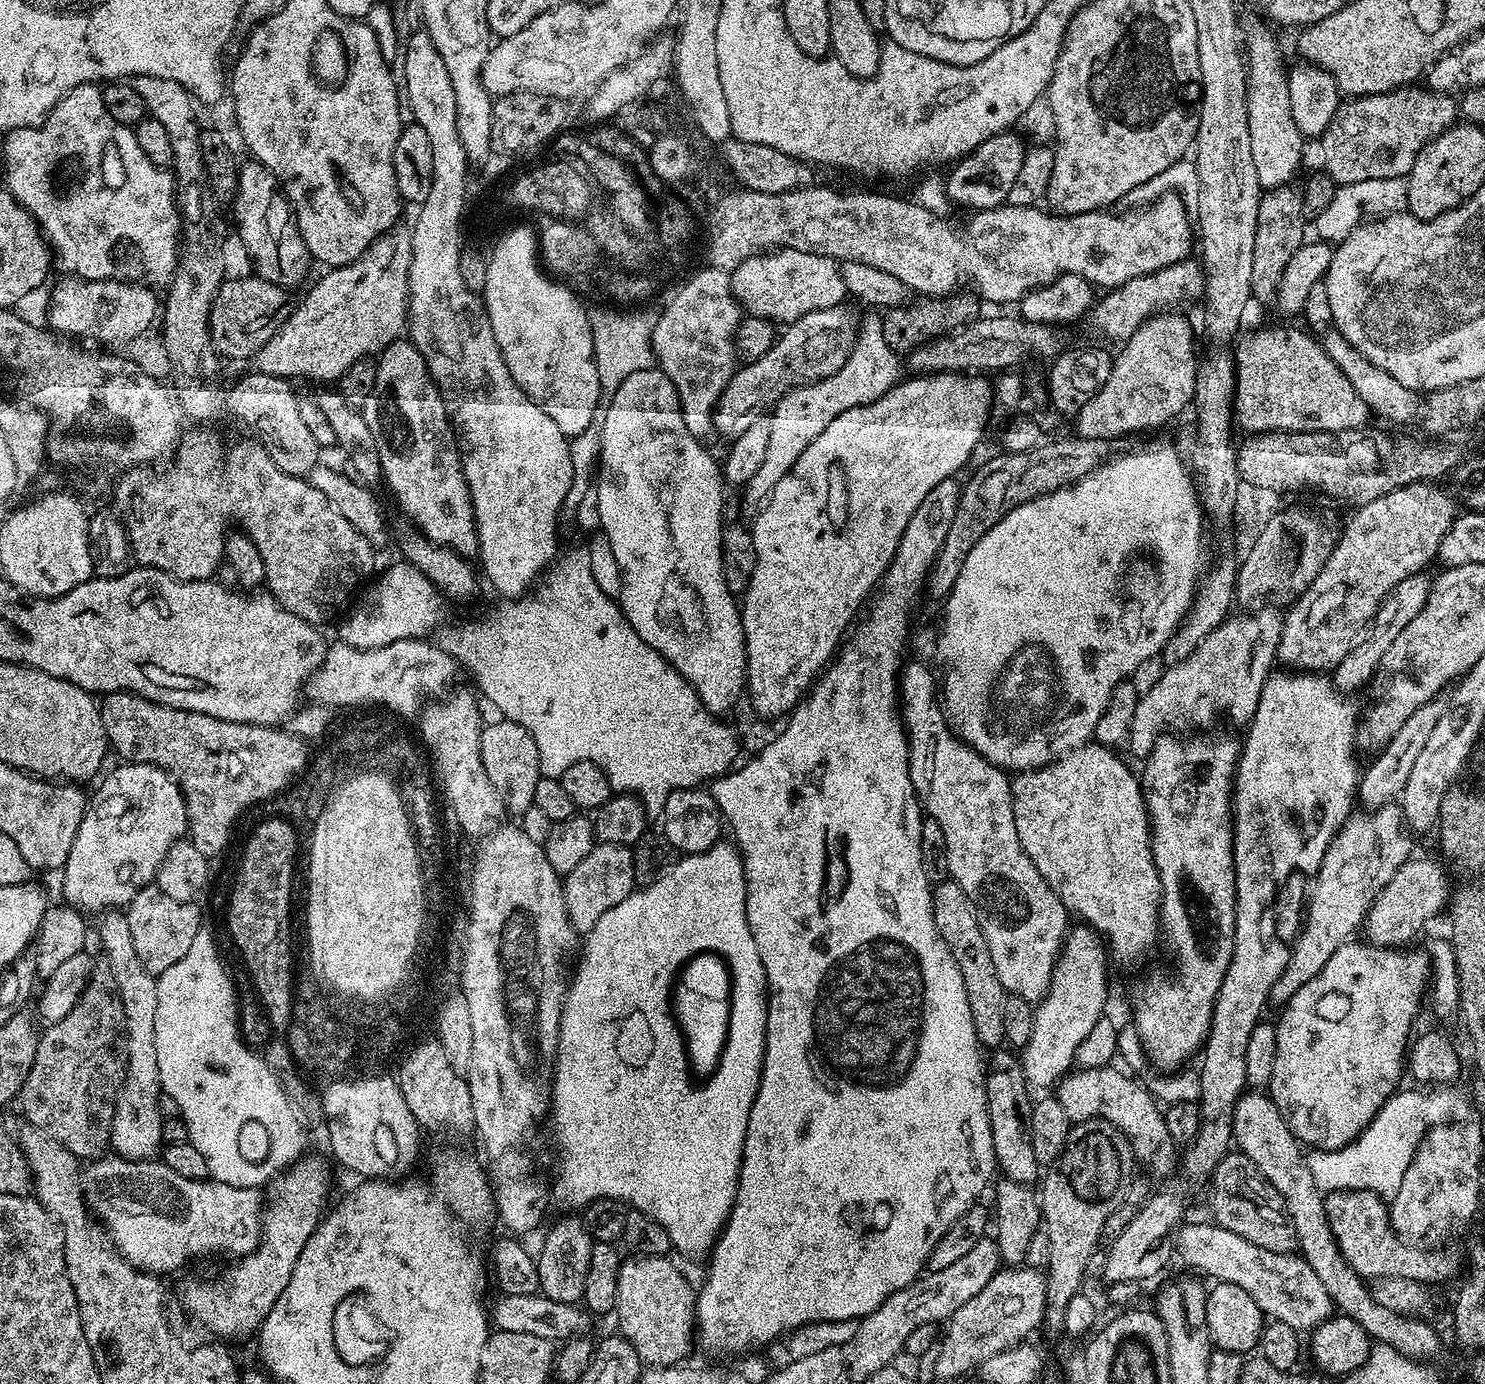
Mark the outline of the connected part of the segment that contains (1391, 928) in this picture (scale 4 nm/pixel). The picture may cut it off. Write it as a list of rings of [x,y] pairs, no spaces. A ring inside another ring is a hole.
[[[1408,859],[1372,903],[1366,921],[1371,943],[1384,947],[1407,945],[1411,936],[1418,935],[1443,908],[1445,911],[1449,907],[1448,876],[1443,866],[1436,860],[1416,859]]]

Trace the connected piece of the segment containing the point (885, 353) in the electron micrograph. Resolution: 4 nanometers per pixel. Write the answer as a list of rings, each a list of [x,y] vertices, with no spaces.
[[[868,316],[865,320],[863,317],[858,324],[856,344],[846,363],[824,380],[817,380],[811,386],[792,388],[774,406],[764,460],[754,478],[742,485],[744,497],[740,500],[740,512],[745,516],[743,519],[748,522],[755,520],[774,486],[778,486],[794,462],[798,462],[802,450],[806,450],[806,446],[810,446],[810,442],[814,442],[814,438],[818,438],[818,434],[822,434],[822,430],[826,430],[826,426],[830,426],[838,414],[874,402],[901,383],[900,364],[902,368],[901,357],[886,342],[881,317]]]

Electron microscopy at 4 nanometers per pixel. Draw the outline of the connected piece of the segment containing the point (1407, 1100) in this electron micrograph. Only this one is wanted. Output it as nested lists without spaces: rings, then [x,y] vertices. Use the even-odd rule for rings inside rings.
[[[1448,1086],[1441,1087],[1439,1090],[1420,1090],[1424,1092],[1404,1091],[1397,1091],[1395,1096],[1391,1096],[1378,1115],[1369,1122],[1366,1131],[1358,1139],[1351,1140],[1345,1148],[1339,1148],[1333,1152],[1316,1150],[1308,1156],[1308,1165],[1321,1190],[1330,1193],[1341,1190],[1395,1189],[1402,1182],[1406,1170],[1415,1158],[1417,1150],[1420,1149],[1420,1144],[1428,1134],[1428,1129],[1463,1117],[1460,1115],[1468,1108],[1467,1102],[1458,1093],[1452,1092],[1456,1090]]]

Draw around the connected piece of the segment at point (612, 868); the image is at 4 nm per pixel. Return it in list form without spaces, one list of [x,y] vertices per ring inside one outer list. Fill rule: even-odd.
[[[597,843],[595,848],[574,866],[562,880],[564,885],[564,901],[570,922],[577,930],[577,933],[587,934],[618,902],[622,902],[637,887],[636,875],[634,874],[634,858],[632,848],[626,844],[602,844]]]

